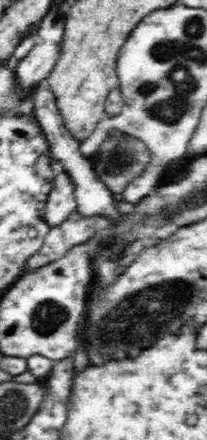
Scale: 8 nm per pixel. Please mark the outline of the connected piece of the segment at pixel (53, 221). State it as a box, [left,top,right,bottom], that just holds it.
[44,170,76,228]

